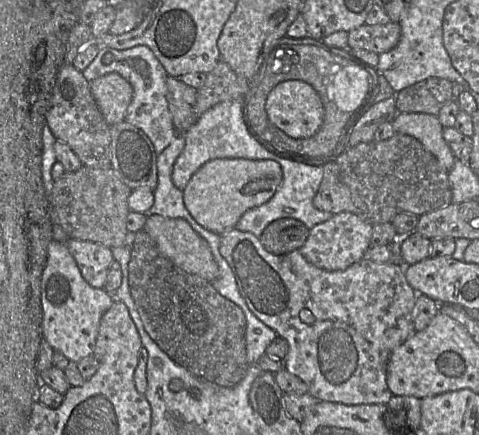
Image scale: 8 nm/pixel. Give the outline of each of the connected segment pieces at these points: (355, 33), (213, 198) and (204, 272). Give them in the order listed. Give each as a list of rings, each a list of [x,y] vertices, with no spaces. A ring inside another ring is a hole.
[[[398,22],[366,25],[348,32],[348,49],[365,49],[376,54],[394,48],[400,38],[401,28]]]
[[[217,158],[204,164],[183,190],[184,205],[200,225],[218,235],[235,228],[248,210],[269,201],[282,183],[282,169],[273,160]]]
[[[149,215],[144,230],[155,243],[159,253],[180,269],[198,275],[209,282],[218,277],[219,268],[213,258],[208,242],[186,220]]]

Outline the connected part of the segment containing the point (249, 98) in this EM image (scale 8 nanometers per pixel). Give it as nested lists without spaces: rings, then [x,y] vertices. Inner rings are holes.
[[[285,36],[283,38],[280,38],[278,41],[277,41],[277,44],[278,46],[272,48],[270,50],[270,52],[267,54],[265,60],[262,62],[261,64],[261,70],[260,72],[258,71],[255,75],[255,77],[251,80],[251,86],[250,86],[250,92],[247,93],[247,95],[245,96],[244,98],[244,106],[245,106],[245,121],[249,127],[249,129],[251,130],[251,132],[261,141],[263,142],[264,144],[266,144],[269,149],[270,148],[273,148],[273,145],[272,145],[272,123],[271,121],[269,120],[269,117],[267,115],[267,112],[266,112],[266,109],[265,109],[265,103],[266,103],[266,99],[267,99],[267,96],[268,94],[270,93],[270,91],[276,86],[278,85],[279,83],[281,82],[284,82],[284,81],[287,81],[287,80],[301,80],[301,81],[304,81],[308,84],[310,84],[317,92],[318,94],[320,95],[321,99],[324,99],[324,96],[325,96],[325,91],[327,91],[327,85],[329,86],[329,79],[330,79],[330,82],[331,80],[334,78],[334,75],[332,74],[332,67],[330,68],[327,68],[328,65],[330,65],[331,61],[335,61],[337,60],[338,58],[333,58],[332,60],[332,57],[331,57],[331,54],[328,50],[330,50],[330,48],[335,48],[335,47],[329,47],[328,45],[324,44],[321,40],[315,40],[313,38],[311,38],[310,36],[306,36],[304,38],[290,38],[288,36]]]

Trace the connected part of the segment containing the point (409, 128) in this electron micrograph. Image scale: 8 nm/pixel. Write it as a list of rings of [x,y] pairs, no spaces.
[[[397,113],[391,121],[395,133],[412,136],[433,154],[446,171],[454,165],[455,157],[442,136],[443,126],[437,116],[425,113]]]

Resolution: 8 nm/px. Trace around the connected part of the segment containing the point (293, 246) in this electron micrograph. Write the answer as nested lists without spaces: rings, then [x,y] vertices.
[[[280,218],[268,224],[260,235],[265,249],[276,255],[299,250],[306,241],[309,229],[295,218]]]

